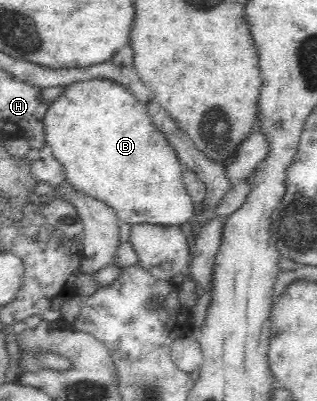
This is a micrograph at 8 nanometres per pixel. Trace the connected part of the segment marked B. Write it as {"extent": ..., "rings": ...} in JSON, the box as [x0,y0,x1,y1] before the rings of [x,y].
{"extent":[44,79,195,228],"rings":[[[95,79],[82,83],[73,83],[65,88],[62,95],[57,97],[51,108],[47,111],[44,118],[44,125],[46,126],[46,139],[48,145],[52,148],[53,157],[59,161],[63,168],[66,178],[69,182],[74,182],[81,190],[87,194],[94,196],[97,200],[106,202],[114,211],[117,220],[120,223],[127,222],[131,225],[161,225],[164,227],[180,227],[185,228],[189,226],[191,220],[195,218],[195,203],[192,196],[187,192],[185,181],[183,180],[183,165],[179,161],[178,155],[165,138],[158,130],[155,130],[147,109],[145,102],[139,100],[128,88],[117,84],[111,80]]]}

